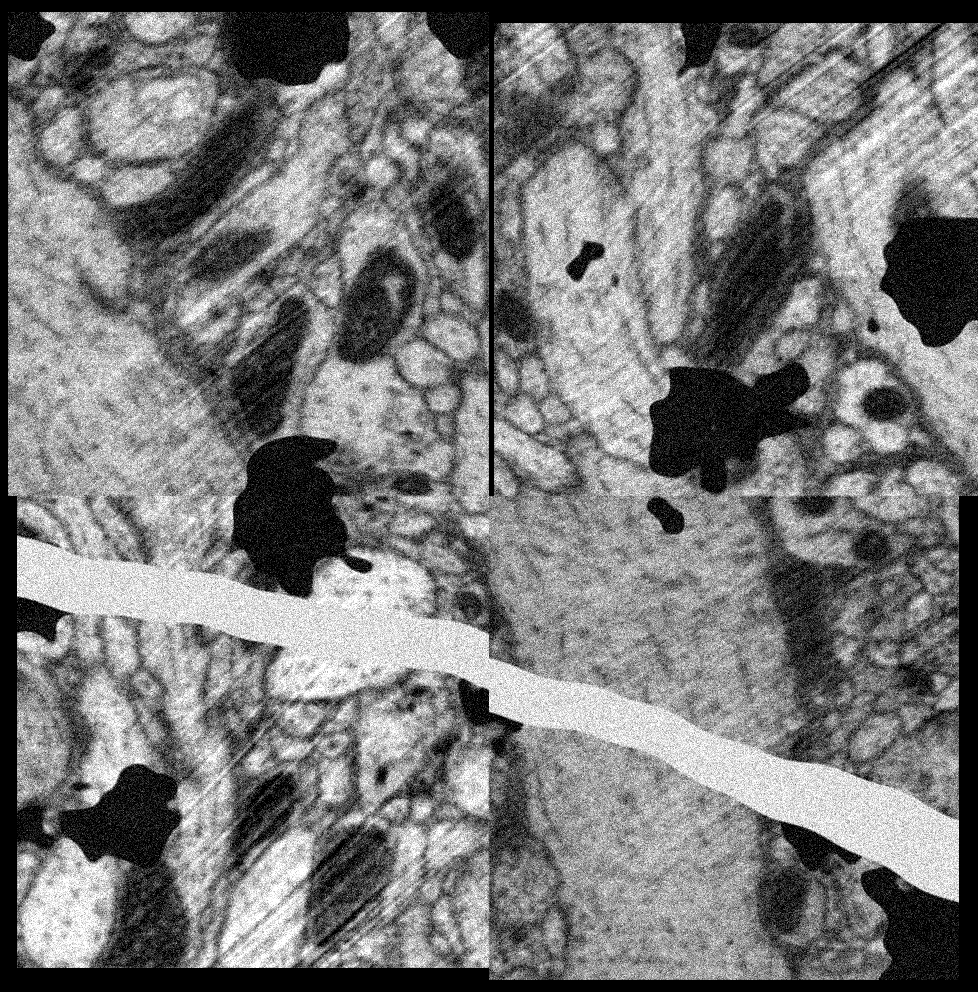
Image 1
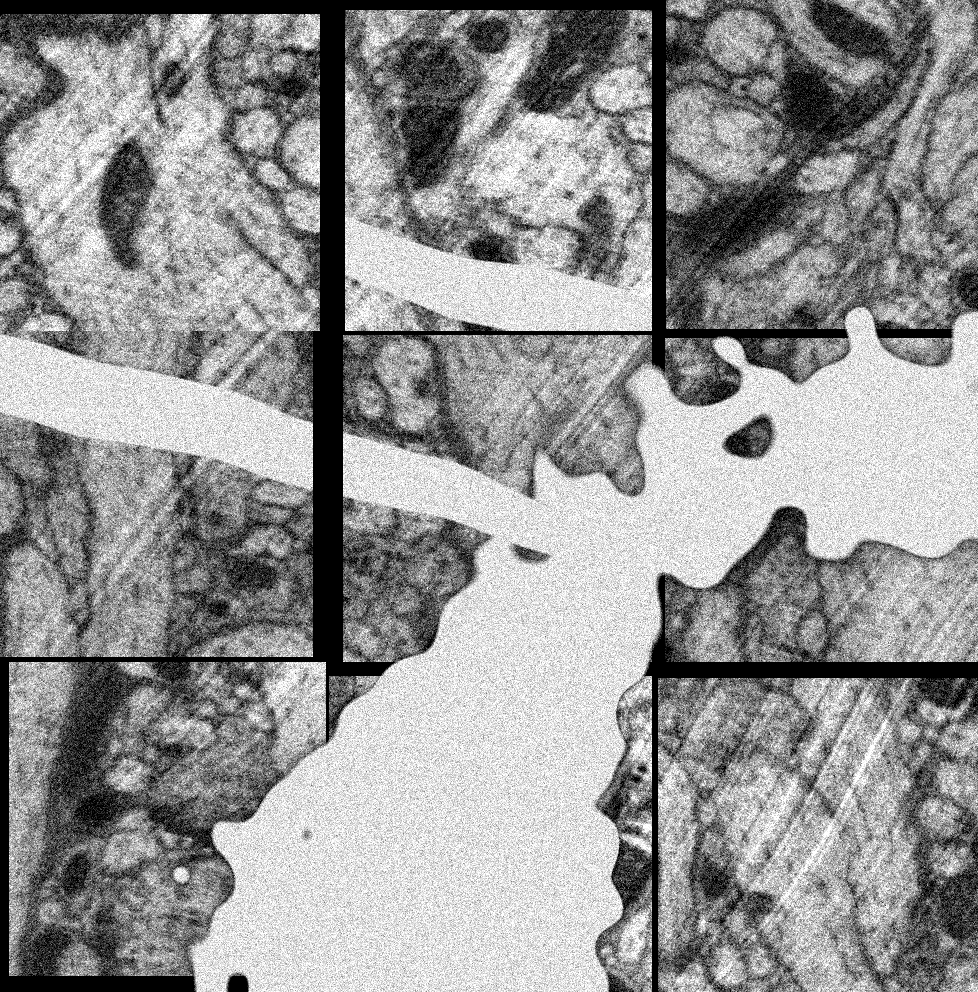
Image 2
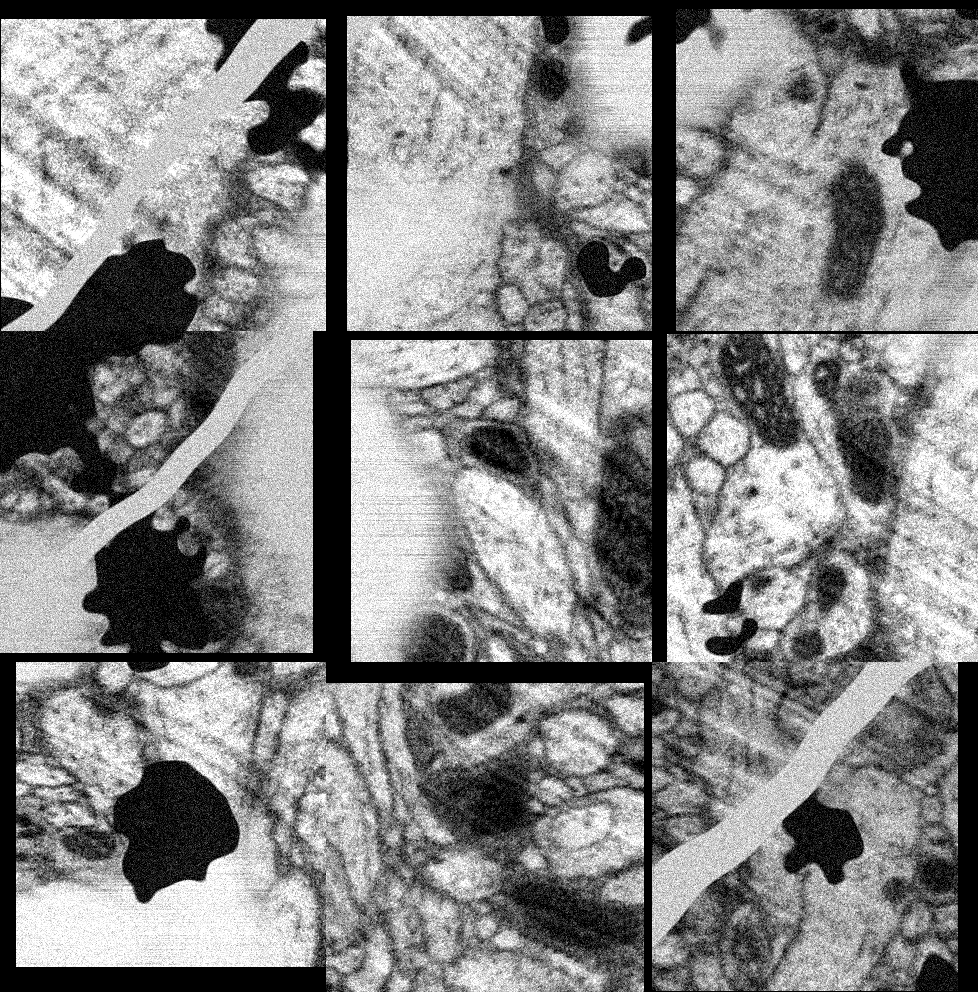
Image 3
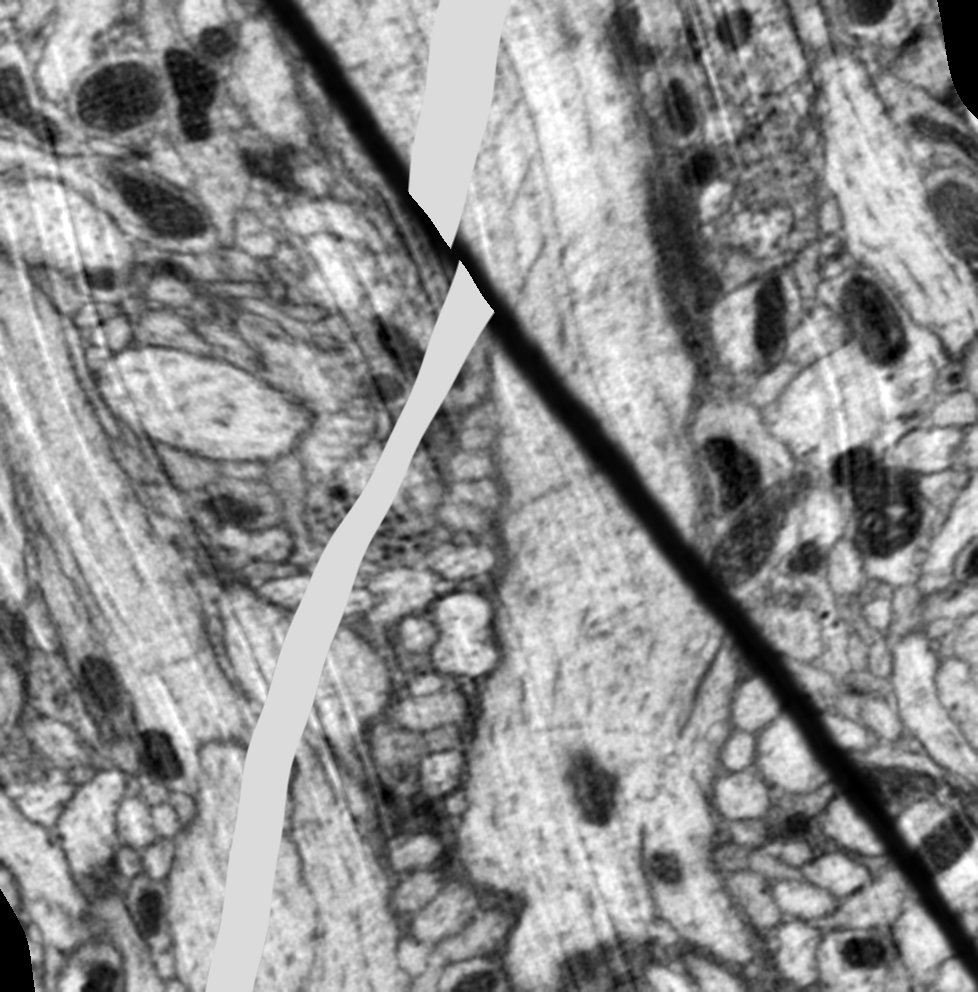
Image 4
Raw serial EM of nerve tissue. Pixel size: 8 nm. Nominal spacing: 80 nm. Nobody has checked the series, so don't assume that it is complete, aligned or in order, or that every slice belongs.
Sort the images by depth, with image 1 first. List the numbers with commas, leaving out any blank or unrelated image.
1, 3, 2, 4

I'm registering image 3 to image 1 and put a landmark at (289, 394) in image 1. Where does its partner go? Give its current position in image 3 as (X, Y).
(841, 461)

